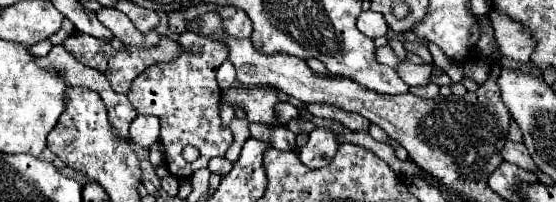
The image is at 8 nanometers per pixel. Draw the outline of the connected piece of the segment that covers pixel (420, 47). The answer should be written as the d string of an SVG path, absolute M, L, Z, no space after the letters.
M405 41L405 49L411 51L411 53L417 53L423 61L431 63L431 51L429 51L429 47L427 47L427 41L423 41L423 43L411 43L411 41Z

